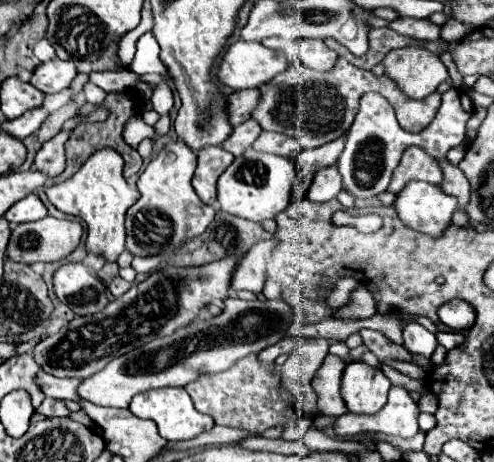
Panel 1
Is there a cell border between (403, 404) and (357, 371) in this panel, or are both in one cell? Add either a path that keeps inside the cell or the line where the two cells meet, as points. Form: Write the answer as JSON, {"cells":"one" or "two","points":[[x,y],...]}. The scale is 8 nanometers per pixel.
{"cells":"two","points":[[348,412],[365,415],[377,414],[377,411],[380,411],[387,404],[388,394],[392,386]]}

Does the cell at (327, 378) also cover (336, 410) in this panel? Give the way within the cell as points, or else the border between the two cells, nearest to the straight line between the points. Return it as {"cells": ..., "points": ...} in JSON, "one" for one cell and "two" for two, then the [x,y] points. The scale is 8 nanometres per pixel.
{"cells":"one","points":[[331,405]]}

